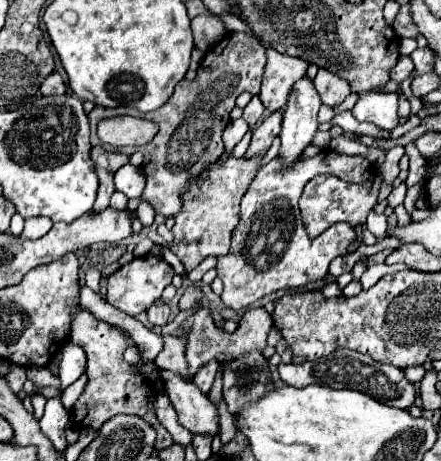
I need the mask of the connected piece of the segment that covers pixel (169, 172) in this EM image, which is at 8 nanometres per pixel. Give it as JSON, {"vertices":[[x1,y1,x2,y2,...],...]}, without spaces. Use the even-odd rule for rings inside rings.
{"vertices":[[228,33,216,47,212,47,204,61,200,63,196,77,192,81,180,81,172,93,172,97,166,101,156,111,142,113,132,107,116,107,116,109,106,109,106,107,94,107,88,115,90,121,90,143,92,145,102,145,104,149,112,149,124,155,132,155,136,151,142,151,144,163,142,171,146,177,146,187,138,199,128,201,128,209,134,211,140,201,148,201,156,213,164,217,176,217,178,209,182,209,182,191,188,187,186,179,190,175,200,175,202,167,206,163,216,163,218,157,224,151,222,143,222,131,230,121,230,111,236,105,236,97,242,91,258,93,258,87,262,83,262,71,266,65,266,53,258,45,258,41,252,35,246,33],[116,115,132,115,140,119,150,119,158,123,160,131,158,135,146,145,146,147,108,147,100,143,96,137,96,125,98,121,106,117,116,117]]}

